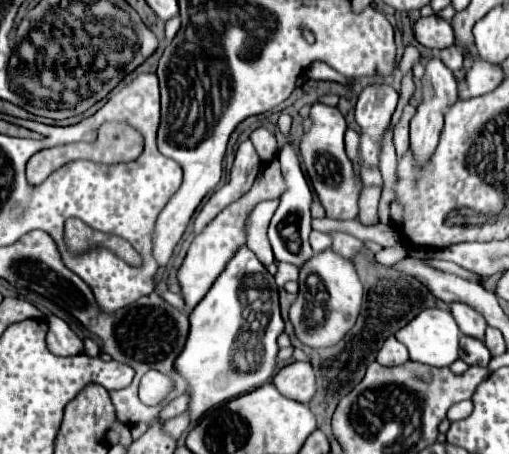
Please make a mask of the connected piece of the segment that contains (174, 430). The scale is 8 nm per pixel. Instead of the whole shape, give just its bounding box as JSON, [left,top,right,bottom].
[164,412,190,438]

